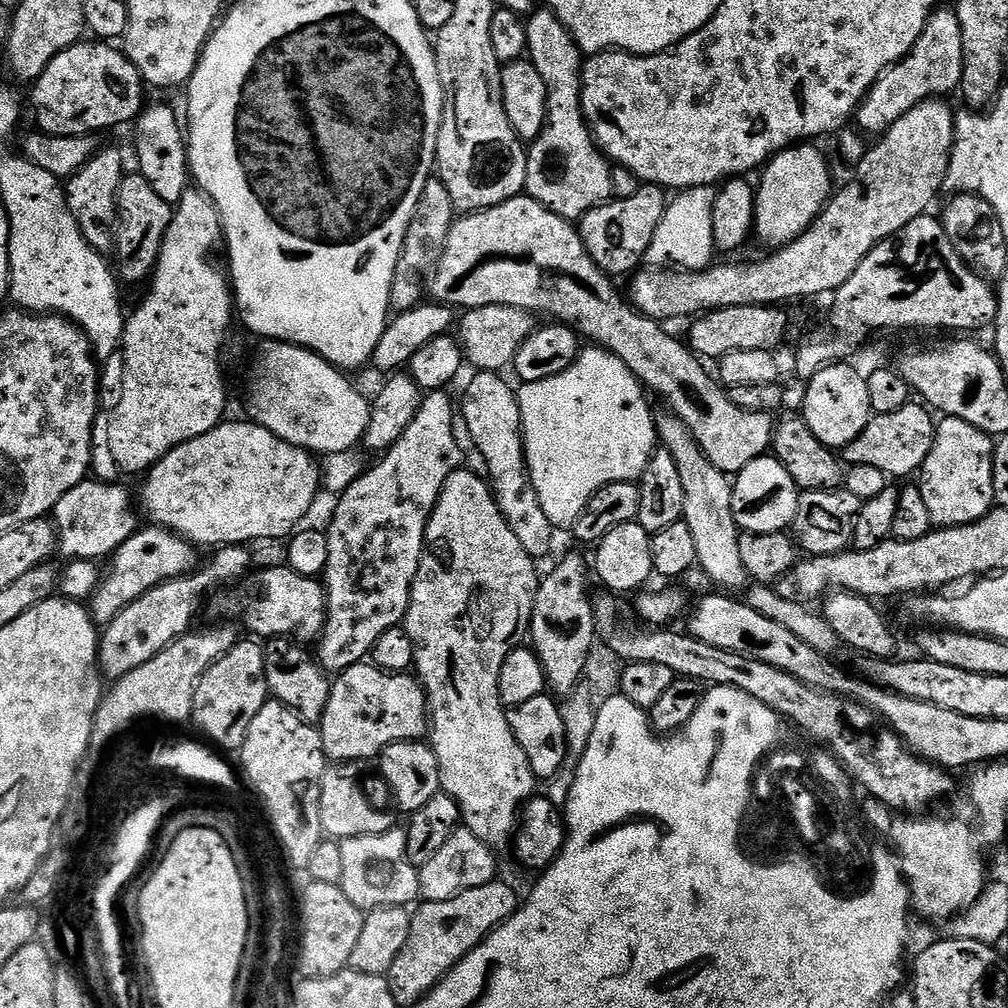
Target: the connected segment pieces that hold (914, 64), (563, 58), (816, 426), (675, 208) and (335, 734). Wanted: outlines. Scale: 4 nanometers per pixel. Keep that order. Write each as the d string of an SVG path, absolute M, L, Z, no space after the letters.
M941 6L932 13L932 17L926 22L918 42L914 42L912 53L906 58L902 58L893 66L887 68L885 72L876 79L876 85L868 92L864 100L856 110L854 124L861 128L859 131L876 132L883 134L888 131L898 118L902 118L914 106L933 98L948 98L951 92L955 93L962 82L962 30L958 26L958 18L951 7Z
M536 10L527 17L524 25L528 43L527 59L542 74L548 91L548 117L542 134L531 141L527 149L527 195L564 220L579 221L581 216L600 204L607 204L617 196L630 198L638 190L638 181L626 168L615 169L607 156L600 151L580 105L580 73L582 53L564 29L560 19L547 10Z
M848 362L828 364L818 370L805 387L808 389L804 392L804 422L818 442L833 450L842 450L854 442L854 438L866 430L874 415L867 379L862 372L860 376L859 370L851 366Z
M686 188L679 193L676 201L669 203L662 214L662 222L658 222L658 230L654 230L654 238L648 247L647 259L656 266L667 265L667 260L677 260L681 269L699 272L713 263L716 243L712 233L712 203L717 189Z
M361 662L350 666L335 677L324 716L318 725L324 743L324 754L332 762L365 762L379 757L386 746L403 740L423 741L430 732L428 694L423 684L412 674L384 672L371 662Z

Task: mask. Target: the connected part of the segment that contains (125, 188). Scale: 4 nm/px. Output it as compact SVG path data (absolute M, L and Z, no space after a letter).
M139 174L125 175L120 183L116 199L116 223L114 225L114 268L125 285L140 284L156 271L156 263L166 238L166 230L172 221L173 205L162 202L150 182Z

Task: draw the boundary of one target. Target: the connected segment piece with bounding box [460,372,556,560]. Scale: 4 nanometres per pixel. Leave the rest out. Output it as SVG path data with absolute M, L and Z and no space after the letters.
M478 372L460 400L460 415L466 420L474 438L475 451L480 452L488 470L488 480L496 504L507 518L507 524L522 543L528 556L542 560L552 548L555 525L546 518L538 494L530 485L527 460L524 454L523 424L519 397L501 373Z

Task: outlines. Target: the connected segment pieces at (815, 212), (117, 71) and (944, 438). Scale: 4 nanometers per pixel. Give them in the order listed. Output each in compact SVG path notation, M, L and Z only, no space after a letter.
M801 142L793 147L785 148L783 152L777 152L767 164L764 165L762 171L759 173L760 176L760 188L755 189L756 193L756 227L754 229L755 239L761 240L764 244L772 244L771 246L783 246L794 242L798 237L800 237L807 228L809 228L817 218L820 217L820 212L824 209L825 204L832 199L834 195L834 187L832 188L832 172L828 169L828 160L823 156L822 153L816 149L817 145L812 142Z
M81 42L62 50L31 85L35 127L47 136L91 136L103 128L131 125L145 107L146 85L140 71L119 47Z
M944 416L937 423L934 446L930 446L930 454L926 454L926 462L918 473L918 487L933 525L957 528L978 522L978 518L992 511L996 499L992 481L993 451L993 437L970 426L970 422Z

